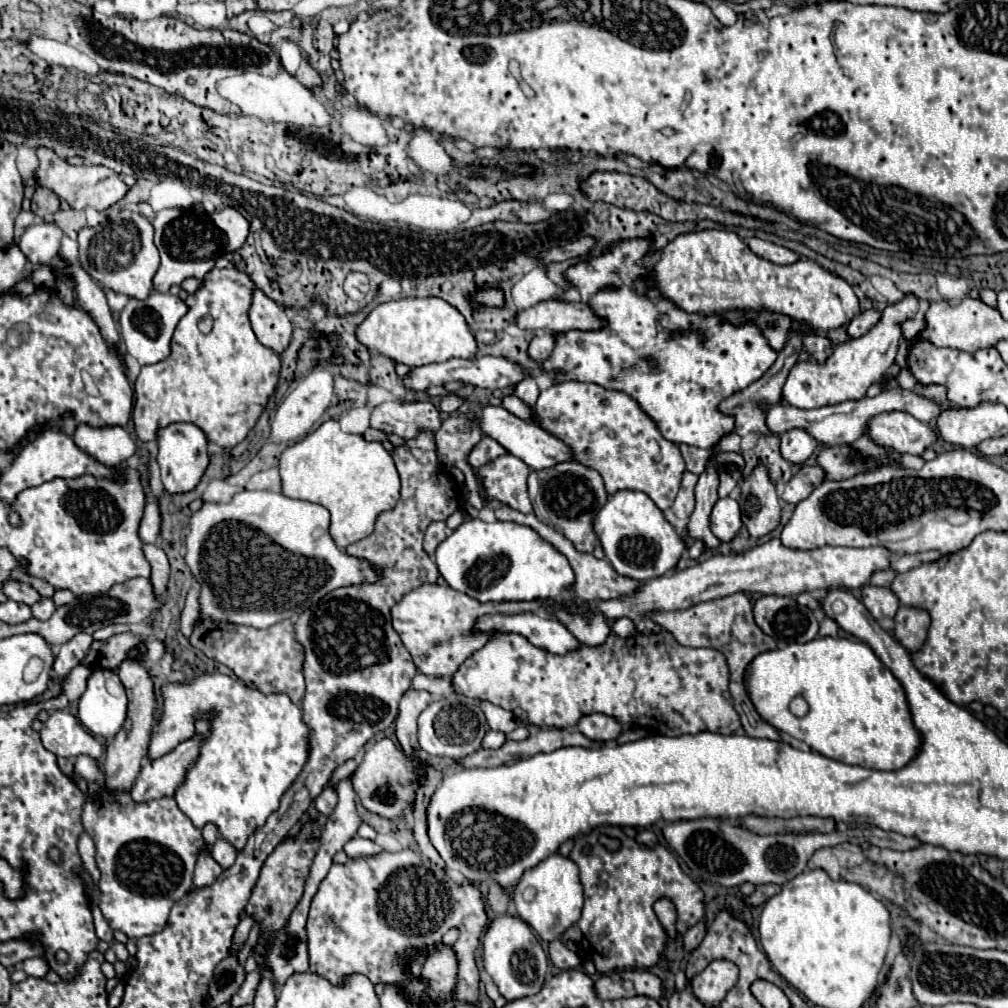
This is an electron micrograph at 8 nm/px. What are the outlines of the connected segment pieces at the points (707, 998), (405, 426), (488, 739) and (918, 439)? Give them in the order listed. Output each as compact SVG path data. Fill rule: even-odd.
M712 961L710 967L706 967L696 979L692 979L694 995L706 1003L716 1007L722 997L728 993L728 989L734 987L738 979L738 967L730 961Z
M386 401L372 409L370 427L412 439L420 429L436 431L440 427L440 413L432 403Z
M490 731L490 733L484 737L482 747L484 747L484 749L500 749L500 747L504 745L504 741L506 741L504 733L500 733L500 731Z
M894 411L872 419L868 425L868 437L882 447L896 449L898 453L922 455L924 449L938 439L938 433L928 423L922 423L908 413Z

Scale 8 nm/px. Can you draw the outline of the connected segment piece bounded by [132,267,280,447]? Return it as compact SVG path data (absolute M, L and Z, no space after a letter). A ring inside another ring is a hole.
M212 269L204 287L188 295L188 313L172 337L172 353L156 365L144 365L134 383L132 421L140 441L156 441L158 431L174 421L198 425L212 443L234 447L244 441L262 415L276 389L280 355L264 347L248 321L254 283L238 269ZM210 315L214 327L208 335L198 331L198 321Z

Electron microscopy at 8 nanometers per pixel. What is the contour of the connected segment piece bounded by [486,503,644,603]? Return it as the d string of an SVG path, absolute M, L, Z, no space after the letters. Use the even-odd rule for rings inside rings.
M486 503L490 509L494 509L496 517L498 519L508 519L508 521L514 521L514 523L524 523L528 527L532 527L542 539L548 539L548 543L552 543L560 553L566 555L566 559L570 561L572 569L574 569L574 575L576 575L576 587L572 587L572 595L580 601L608 601L608 599L620 599L620 597L626 597L626 595L632 595L636 593L638 589L644 587L644 581L634 581L634 579L628 579L628 577L622 577L618 575L612 565L606 561L606 559L596 559L592 553L580 553L572 547L572 543L568 543L568 539L564 539L558 531L552 531L552 527L548 527L546 523L538 521L532 513L530 515L524 515L520 511L514 511L510 507L500 507L500 503Z

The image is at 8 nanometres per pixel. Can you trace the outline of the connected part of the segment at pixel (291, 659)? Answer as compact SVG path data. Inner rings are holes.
M200 617L190 637L192 647L202 651L206 657L230 667L248 687L262 693L284 693L294 703L304 699L304 647L294 635L292 621L280 621L266 629L234 623L214 623L208 617Z

